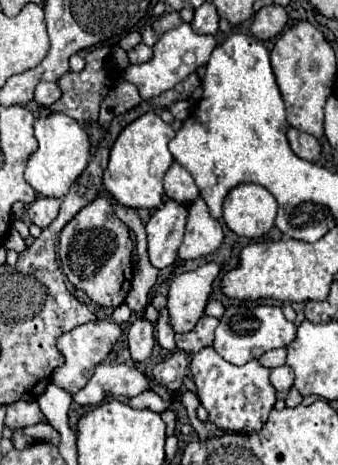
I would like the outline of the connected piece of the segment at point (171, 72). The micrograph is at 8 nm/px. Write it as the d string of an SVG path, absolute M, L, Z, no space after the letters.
M183 23L171 31L165 31L159 39L159 43L155 43L153 47L153 57L147 63L141 65L129 65L121 77L127 79L129 83L133 83L139 89L139 95L143 101L157 97L169 89L173 89L177 83L181 83L189 73L197 71L201 65L207 63L211 51L215 49L217 41L213 35L199 35L191 29L189 23Z

